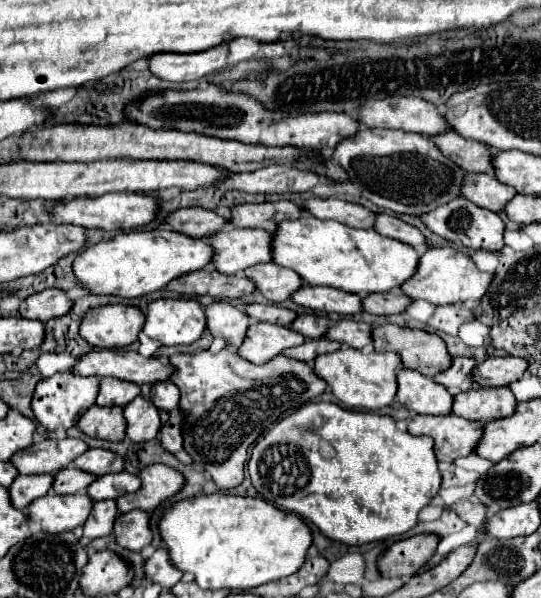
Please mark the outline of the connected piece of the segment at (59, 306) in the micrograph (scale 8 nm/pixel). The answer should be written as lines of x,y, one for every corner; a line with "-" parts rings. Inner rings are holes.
45,289
41,293
29,295
21,303
19,313
21,313
21,317
47,323
53,317
67,315
71,311
71,307
73,307
73,301
65,295
65,291
61,291
61,289

